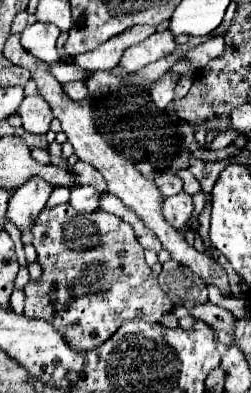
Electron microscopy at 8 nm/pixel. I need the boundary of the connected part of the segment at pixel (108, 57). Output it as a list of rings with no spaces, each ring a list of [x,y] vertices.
[[[152,26],[128,28],[128,32],[122,32],[120,36],[114,36],[112,40],[100,44],[100,48],[86,54],[80,54],[80,56],[74,58],[74,63],[88,71],[112,70],[120,62],[120,56],[124,54],[126,48],[146,40],[154,32],[156,32],[156,28],[152,28]]]

